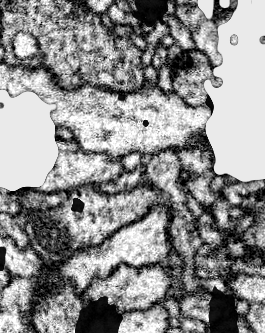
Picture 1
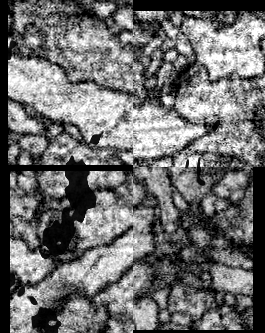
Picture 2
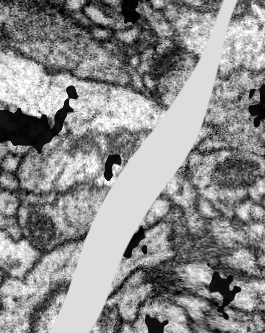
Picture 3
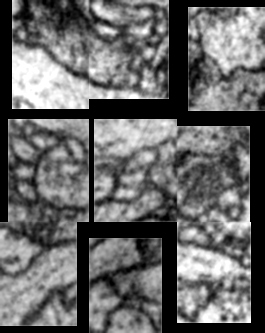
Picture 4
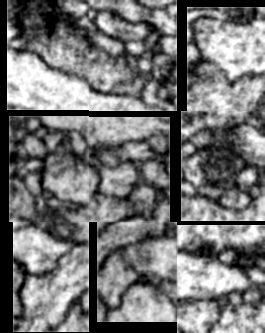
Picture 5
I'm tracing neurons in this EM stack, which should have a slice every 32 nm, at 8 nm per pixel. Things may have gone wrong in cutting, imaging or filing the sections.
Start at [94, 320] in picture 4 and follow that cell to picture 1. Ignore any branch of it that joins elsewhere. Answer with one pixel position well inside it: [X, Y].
[128, 289]

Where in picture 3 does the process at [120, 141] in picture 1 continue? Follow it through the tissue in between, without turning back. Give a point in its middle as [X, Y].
[88, 105]

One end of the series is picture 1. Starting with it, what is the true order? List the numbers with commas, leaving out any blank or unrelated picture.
1, 2, 3, 4, 5

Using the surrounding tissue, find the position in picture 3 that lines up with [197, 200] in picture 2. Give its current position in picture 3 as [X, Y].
[231, 209]

